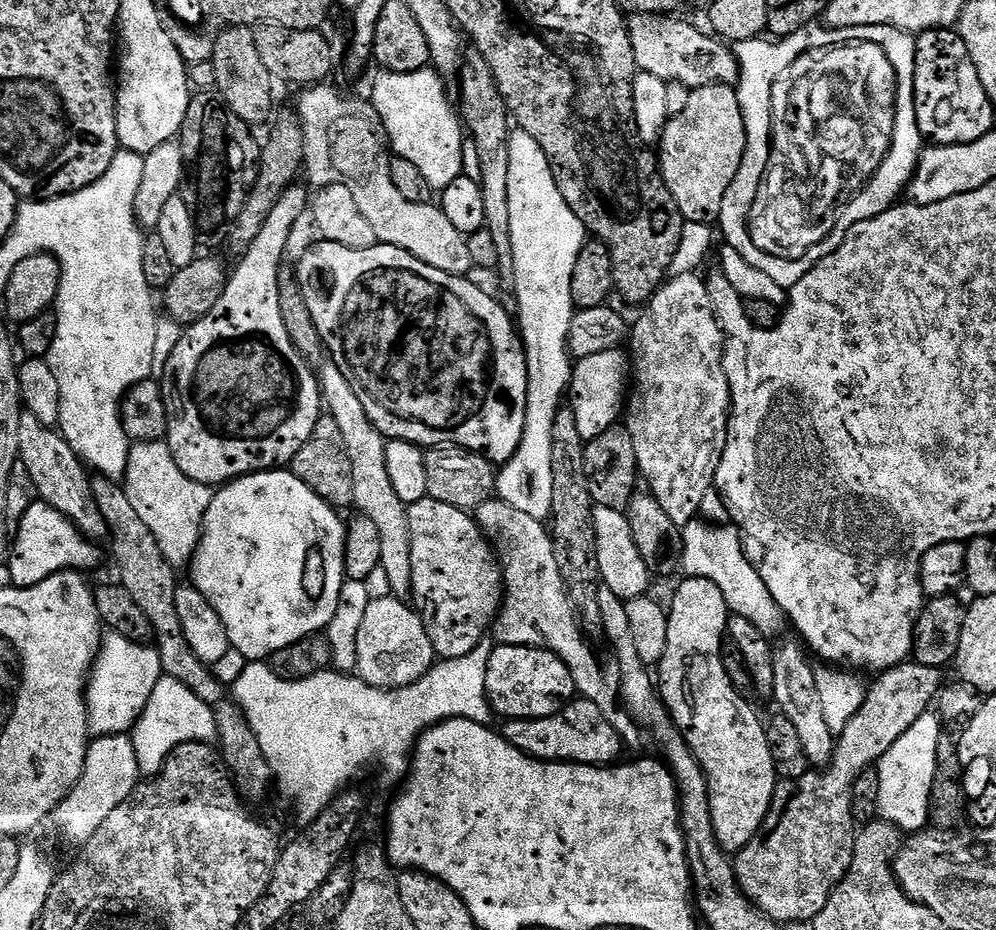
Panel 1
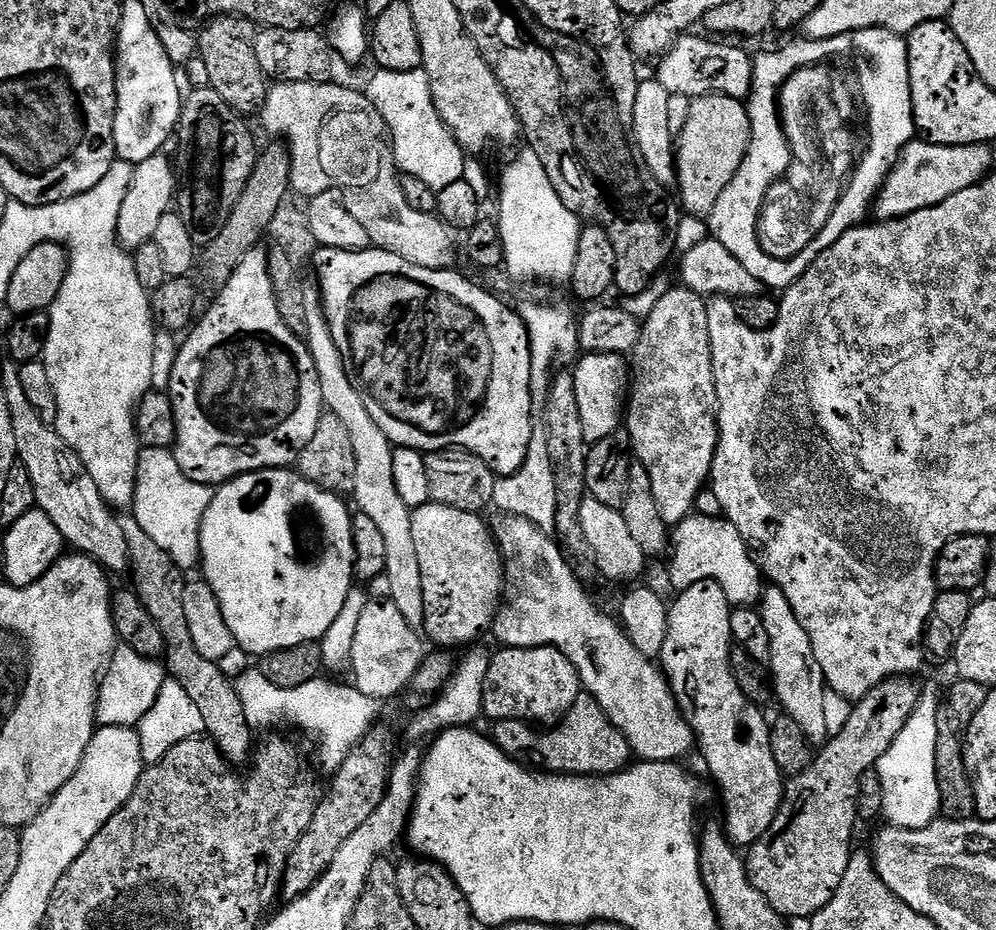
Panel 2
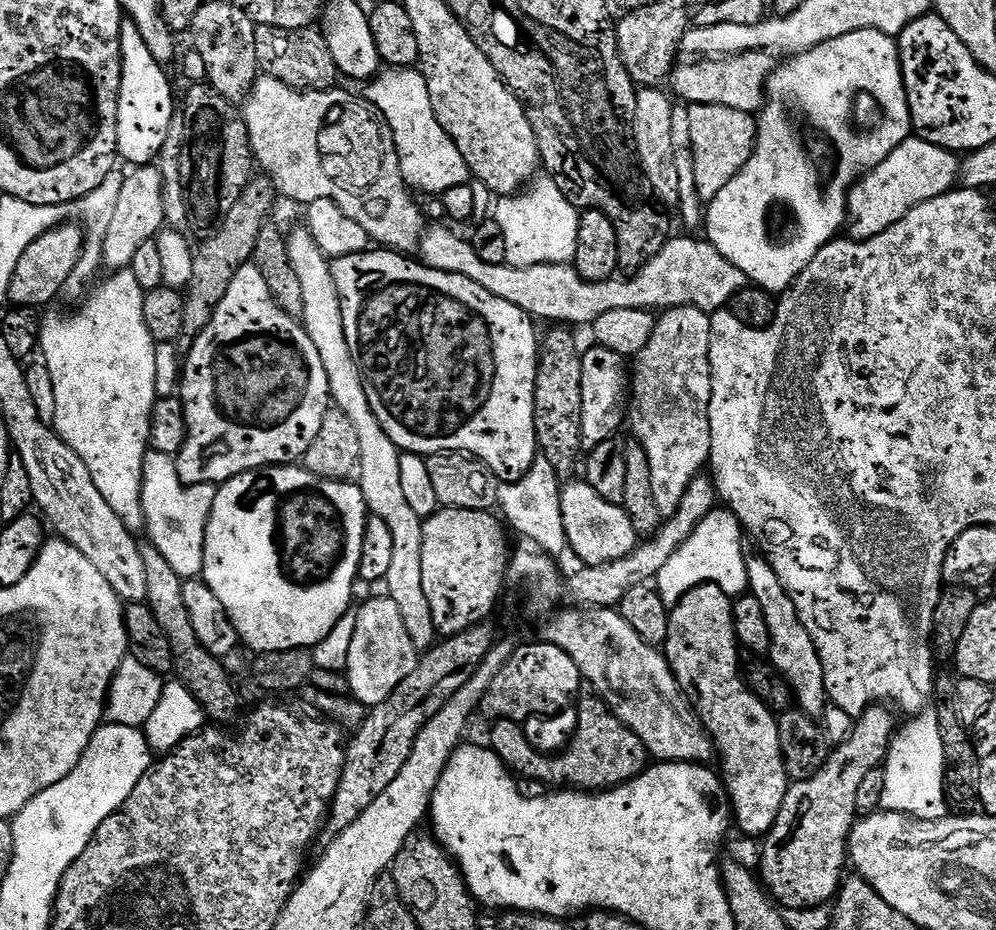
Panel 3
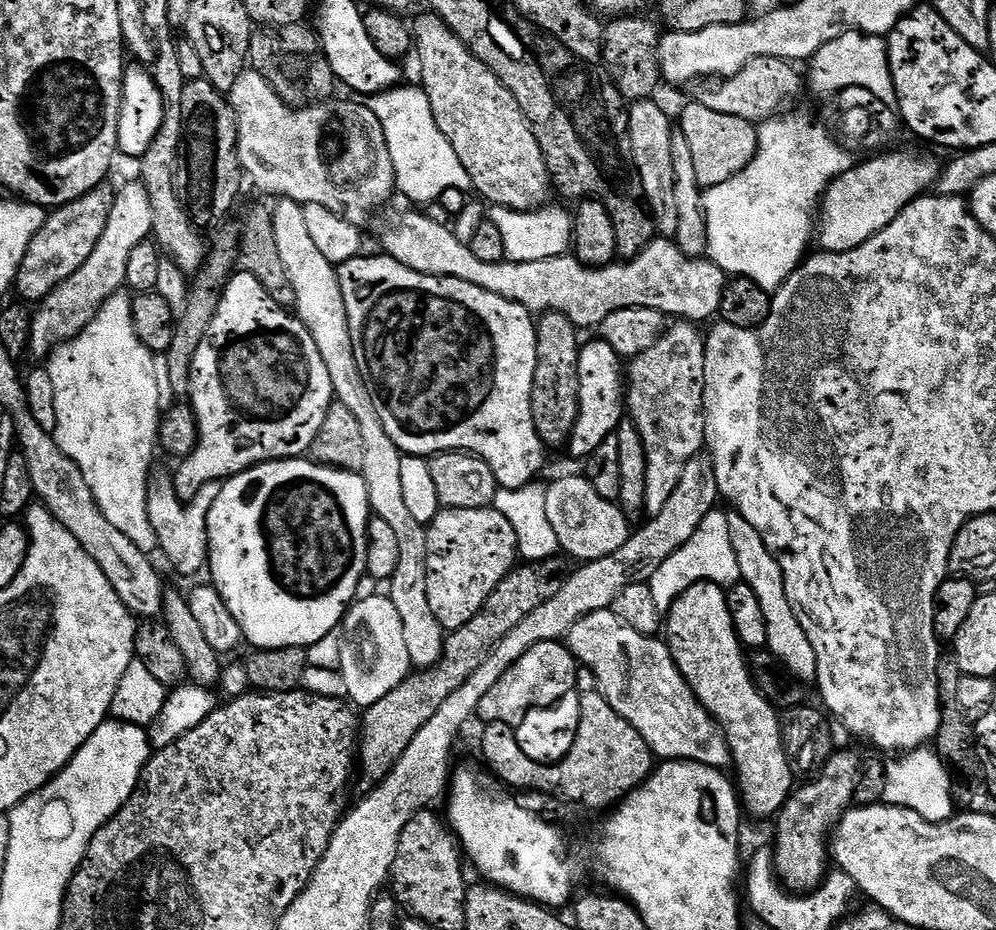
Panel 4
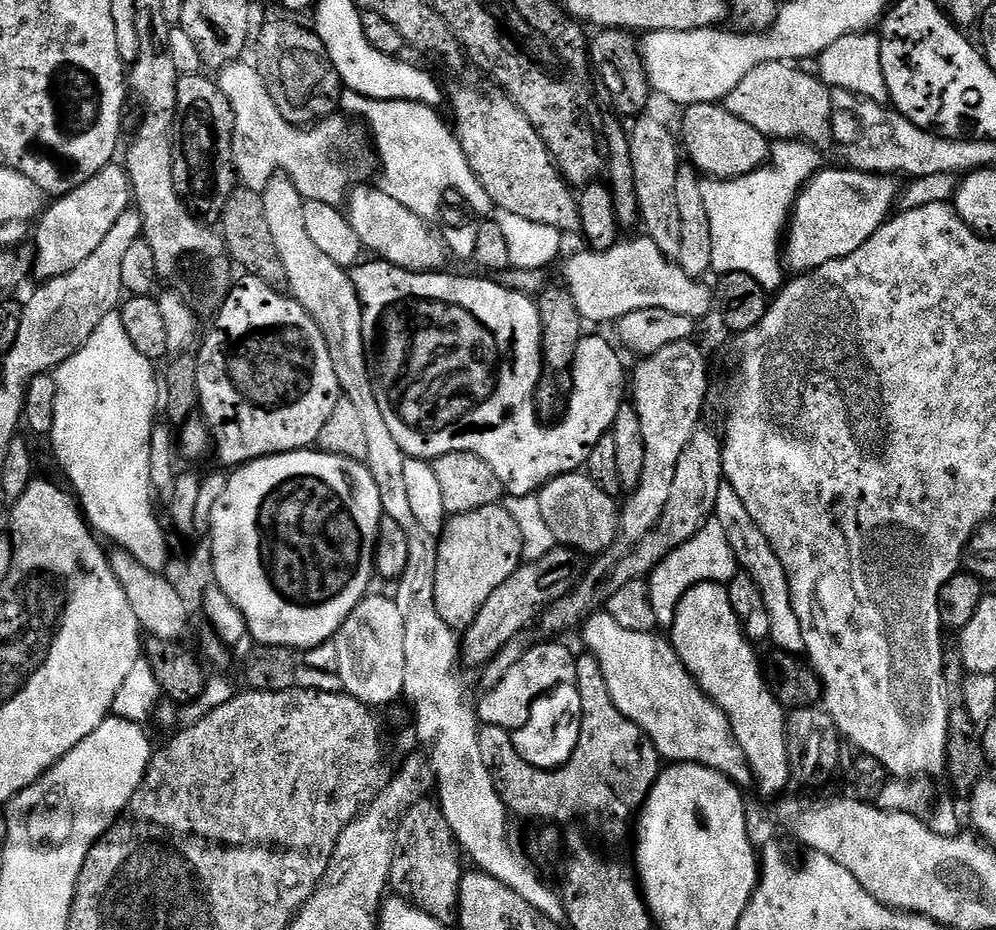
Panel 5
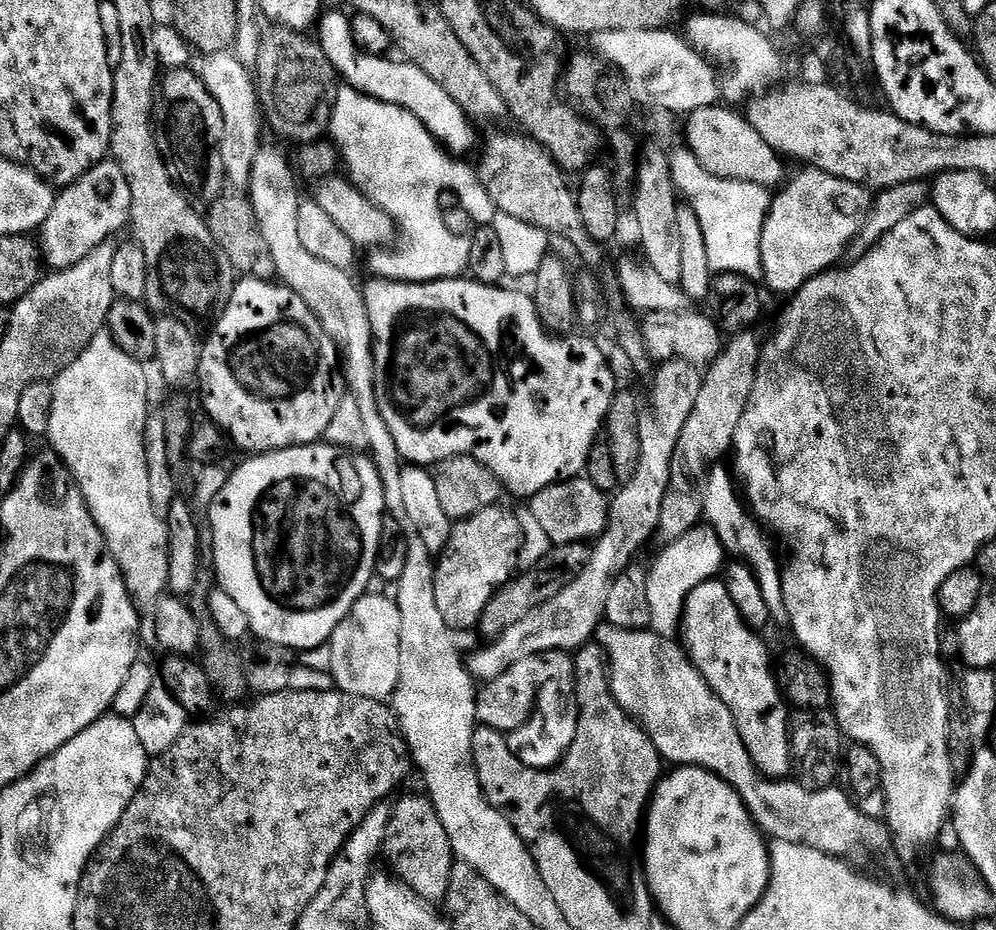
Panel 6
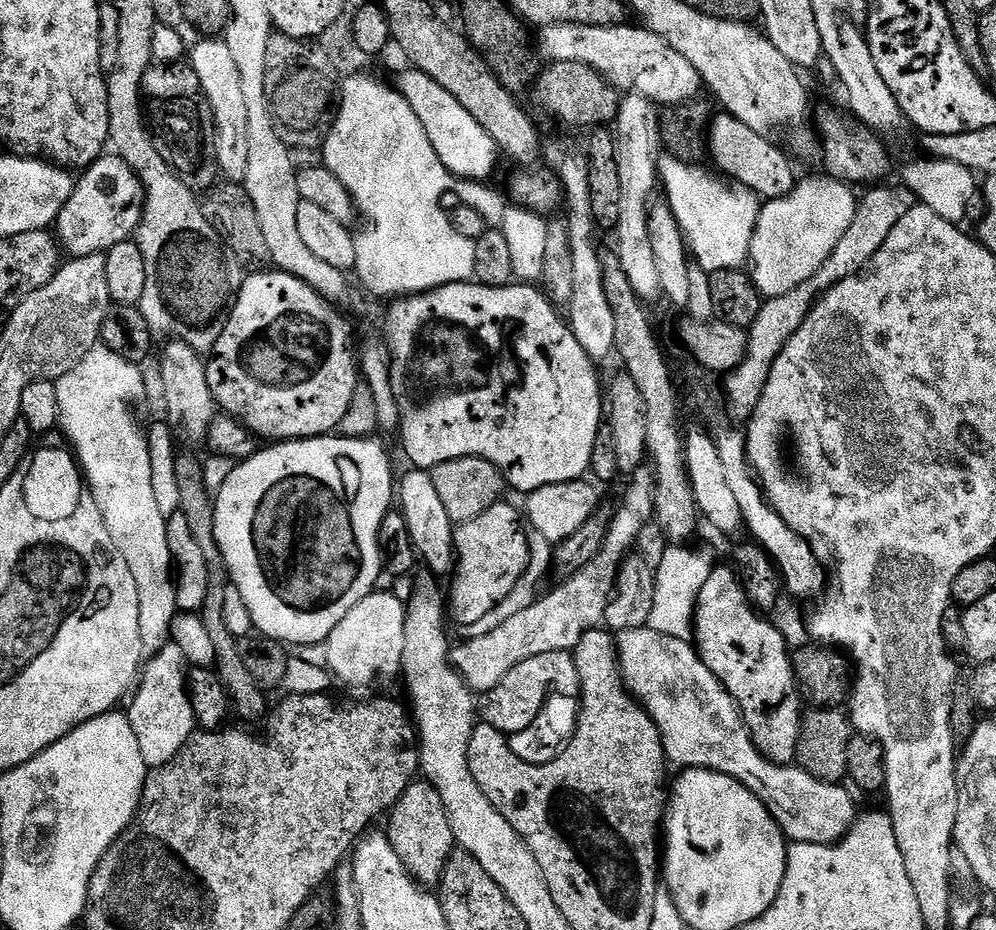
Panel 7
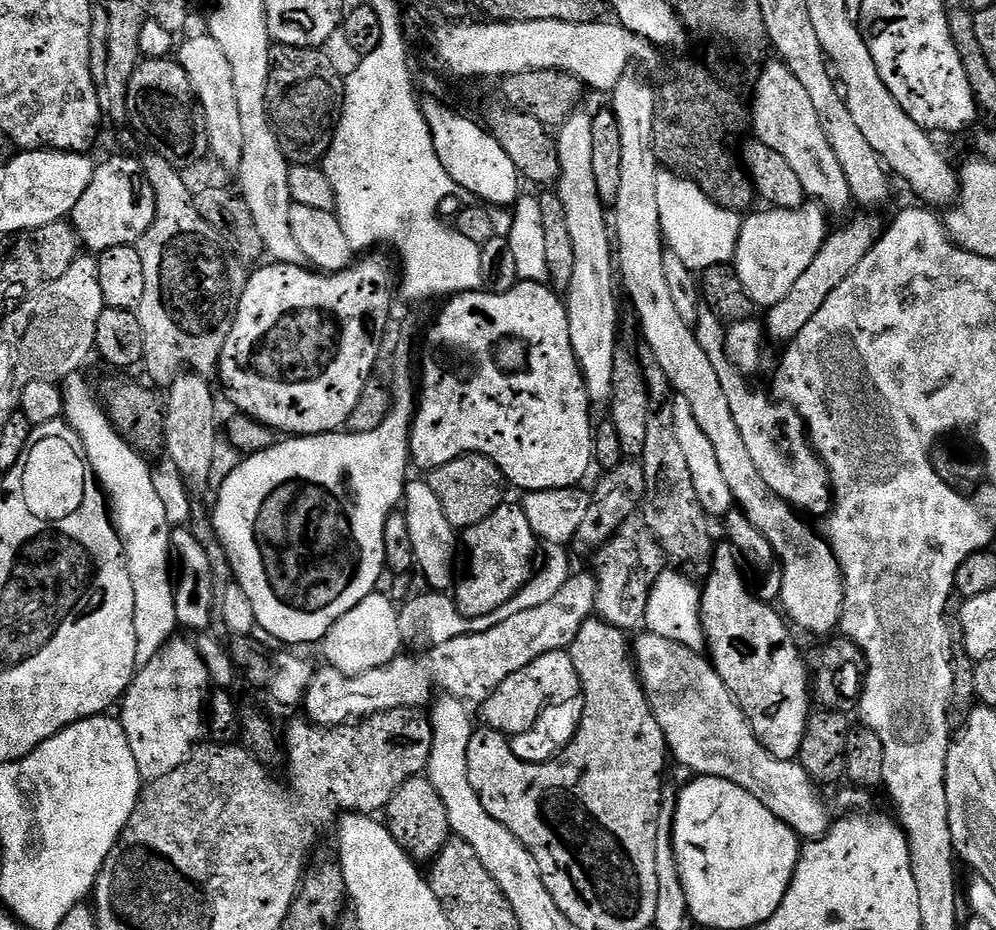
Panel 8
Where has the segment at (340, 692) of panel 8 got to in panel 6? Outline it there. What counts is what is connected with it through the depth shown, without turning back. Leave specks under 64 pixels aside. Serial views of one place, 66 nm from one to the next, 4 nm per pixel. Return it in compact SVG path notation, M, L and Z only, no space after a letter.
M666 360L655 369L652 380L652 413L645 415L640 422L642 438L642 458L636 473L611 497L608 510L608 524L604 533L598 537L592 548L590 562L586 570L562 590L562 594L542 602L526 618L514 622L496 640L485 643L466 660L468 673L473 681L487 682L497 680L514 662L530 658L543 652L575 653L583 644L595 637L600 625L605 623L606 602L610 602L610 590L614 582L633 563L632 560L644 548L647 540L656 534L656 527L662 518L662 502L666 490L672 482L672 459L678 446L678 438L686 426L686 418L698 402L698 390L702 390L704 377L701 369L685 360Z

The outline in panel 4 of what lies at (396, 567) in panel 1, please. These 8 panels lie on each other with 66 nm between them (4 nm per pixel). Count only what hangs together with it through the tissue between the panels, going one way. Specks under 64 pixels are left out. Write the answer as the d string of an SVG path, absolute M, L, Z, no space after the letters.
M281 199L279 203L280 205L271 209L274 235L286 274L289 275L297 295L294 312L306 326L306 330L310 330L310 338L314 338L318 354L322 354L322 362L326 362L326 371L330 374L335 399L342 406L346 406L346 410L352 411L354 418L358 418L360 423L366 446L362 475L368 491L368 507L371 515L384 519L398 537L398 570L394 570L392 575L391 599L402 617L406 650L410 650L413 665L420 670L432 668L440 661L446 633L438 618L434 618L434 610L430 610L430 598L426 598L428 533L425 525L410 515L406 498L402 495L402 453L390 438L390 434L386 434L386 426L382 426L382 418L378 418L378 410L374 410L370 390L358 370L358 358L354 358L354 342L350 338L350 322L346 318L346 302L342 298L342 290L336 277L337 269L318 251L318 245L310 238L304 205L286 199Z

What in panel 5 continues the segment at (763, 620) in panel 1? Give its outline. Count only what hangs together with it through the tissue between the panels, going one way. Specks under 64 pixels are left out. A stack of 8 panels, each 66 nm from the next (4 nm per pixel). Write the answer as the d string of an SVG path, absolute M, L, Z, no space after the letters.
M715 518L707 520L678 550L674 550L662 563L655 568L650 577L648 589L650 598L654 602L654 618L657 625L664 626L676 616L676 608L680 605L680 599L695 584L707 584L709 582L727 582L736 577L738 565L734 550L730 550L730 542L726 542L726 534L722 526L718 526Z

